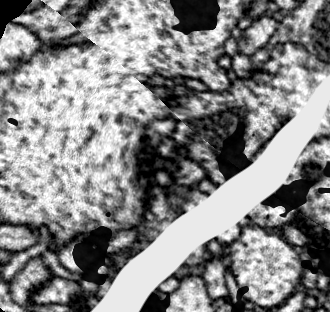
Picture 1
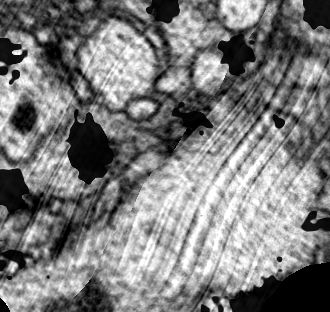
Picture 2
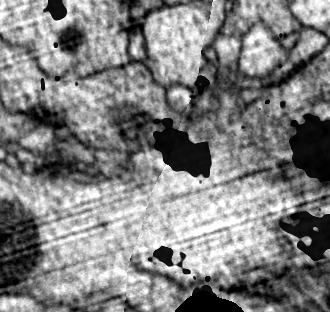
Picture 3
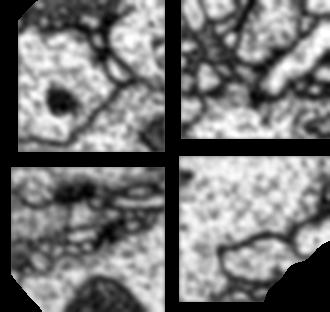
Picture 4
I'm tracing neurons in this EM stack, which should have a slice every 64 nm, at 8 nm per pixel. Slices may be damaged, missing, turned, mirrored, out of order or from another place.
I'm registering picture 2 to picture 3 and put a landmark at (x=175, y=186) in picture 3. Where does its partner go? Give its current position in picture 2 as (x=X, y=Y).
(x=210, y=197)

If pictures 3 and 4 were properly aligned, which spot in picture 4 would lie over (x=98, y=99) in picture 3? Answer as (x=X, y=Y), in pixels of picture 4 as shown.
(x=113, y=133)

